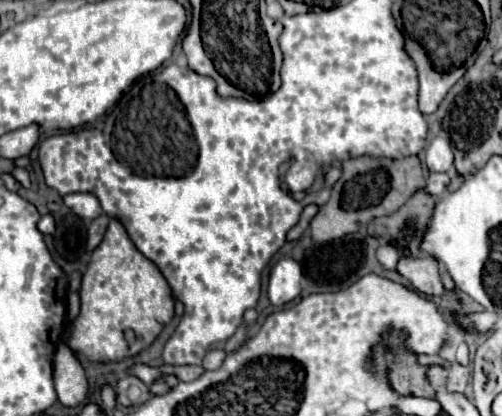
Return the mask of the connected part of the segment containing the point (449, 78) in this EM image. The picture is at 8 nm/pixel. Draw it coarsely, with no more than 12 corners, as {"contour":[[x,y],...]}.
{"contour":[[405,33],[419,73],[419,111],[433,113],[461,79],[433,67],[425,47]]}

